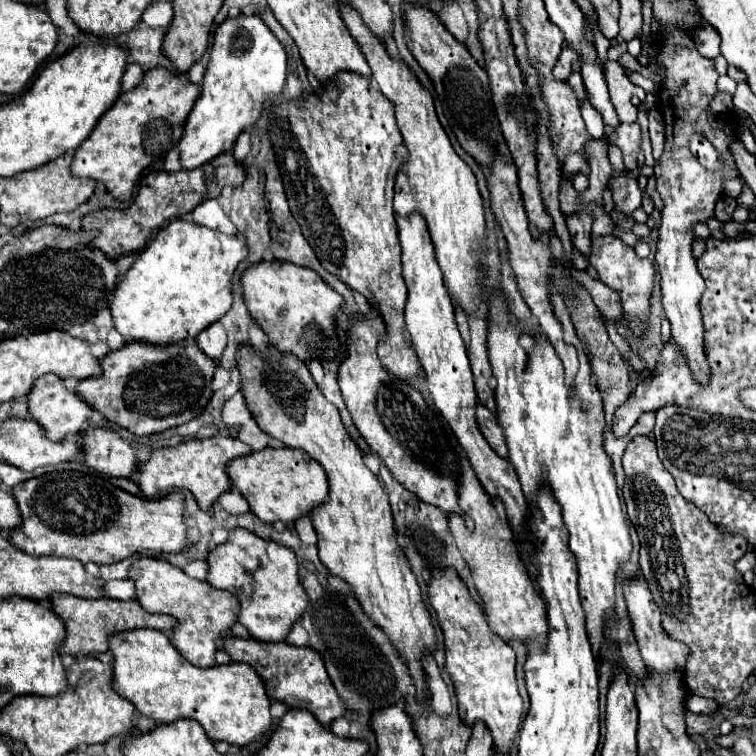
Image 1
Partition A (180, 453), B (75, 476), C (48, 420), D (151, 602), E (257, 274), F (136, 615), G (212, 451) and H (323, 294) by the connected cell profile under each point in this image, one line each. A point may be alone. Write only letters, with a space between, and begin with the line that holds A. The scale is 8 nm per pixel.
A G
B
C
D
E H
F

